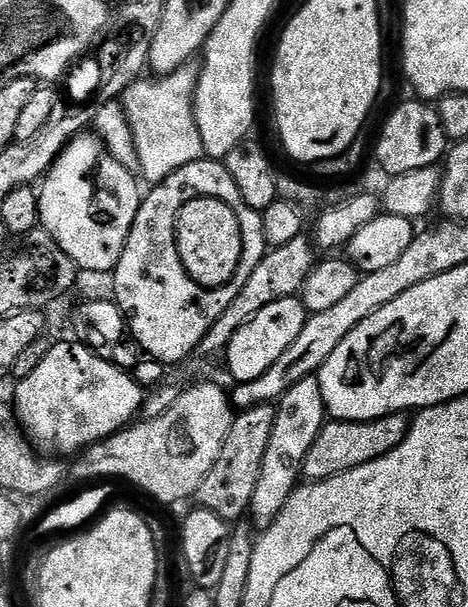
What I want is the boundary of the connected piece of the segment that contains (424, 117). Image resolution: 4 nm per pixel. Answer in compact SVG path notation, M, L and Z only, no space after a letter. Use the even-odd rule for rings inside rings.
M413 99L407 104L400 105L387 118L386 125L383 126L382 133L378 136L378 164L390 178L400 174L412 174L412 170L433 168L448 152L448 141L437 107L421 99Z

